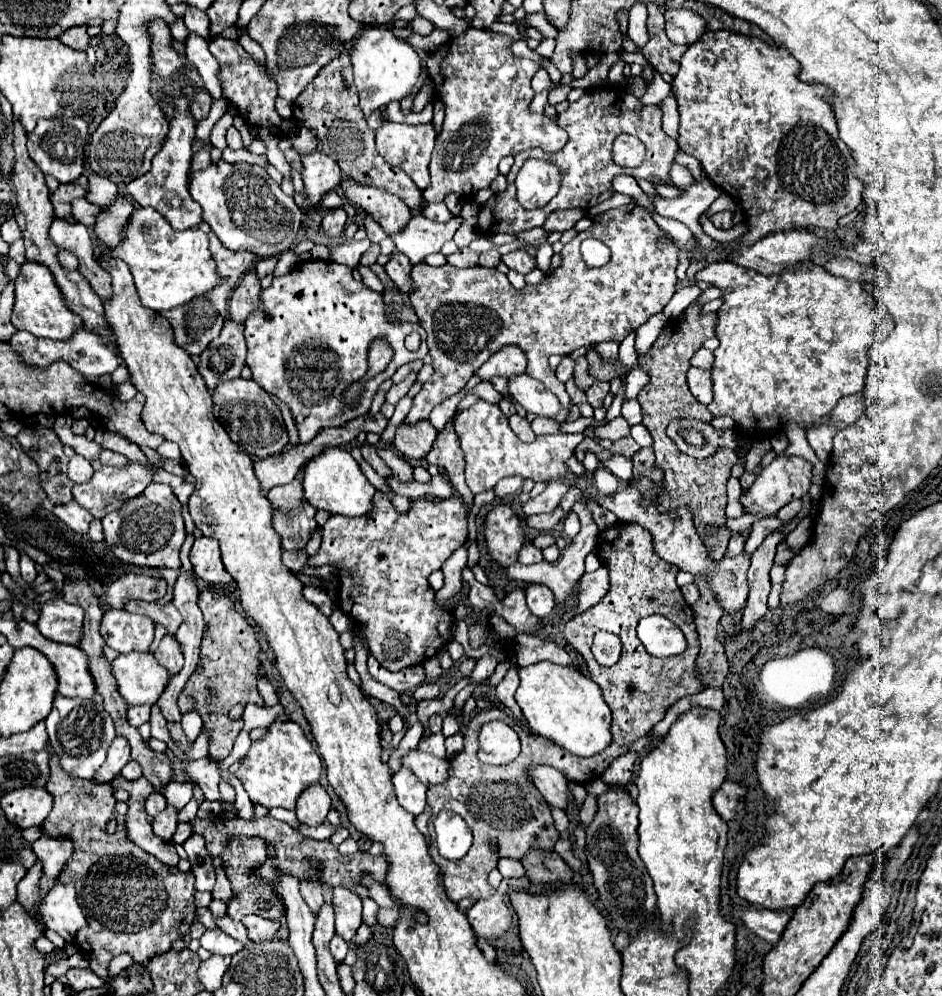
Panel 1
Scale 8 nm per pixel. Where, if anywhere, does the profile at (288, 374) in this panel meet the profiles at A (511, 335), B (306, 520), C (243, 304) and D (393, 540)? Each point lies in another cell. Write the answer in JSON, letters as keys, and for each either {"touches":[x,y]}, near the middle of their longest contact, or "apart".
{"A":{"touches":[425,336]},"B":"apart","C":{"touches":[257,307]},"D":"apart"}

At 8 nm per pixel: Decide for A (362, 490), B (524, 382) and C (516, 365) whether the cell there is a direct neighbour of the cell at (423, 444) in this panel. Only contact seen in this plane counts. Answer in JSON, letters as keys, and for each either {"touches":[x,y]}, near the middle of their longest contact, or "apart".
{"A":"apart","B":"apart","C":"apart"}

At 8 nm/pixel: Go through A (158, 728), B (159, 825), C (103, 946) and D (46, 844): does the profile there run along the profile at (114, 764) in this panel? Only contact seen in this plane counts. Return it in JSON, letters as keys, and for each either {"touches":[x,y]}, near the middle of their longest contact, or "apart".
{"A":"apart","B":"apart","C":{"touches":[97,783]},"D":"apart"}

